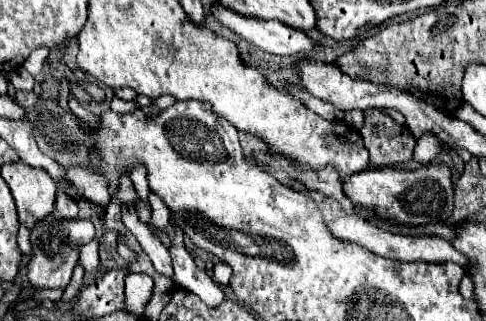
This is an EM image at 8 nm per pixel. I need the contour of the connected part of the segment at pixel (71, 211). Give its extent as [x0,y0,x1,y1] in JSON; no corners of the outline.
[55,191,77,219]

